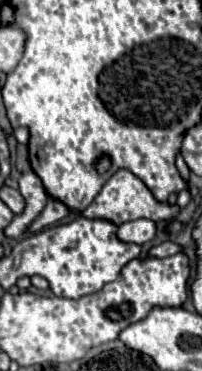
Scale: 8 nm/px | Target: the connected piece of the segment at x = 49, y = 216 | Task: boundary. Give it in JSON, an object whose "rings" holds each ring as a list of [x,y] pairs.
{"rings":[[[48,197],[48,203],[46,203],[44,211],[32,221],[32,225],[28,227],[26,233],[36,233],[36,231],[40,231],[40,229],[44,229],[44,227],[48,227],[48,225],[58,223],[60,219],[64,219],[64,217],[68,217],[68,215],[70,215],[70,209],[68,209],[62,201]]]}

